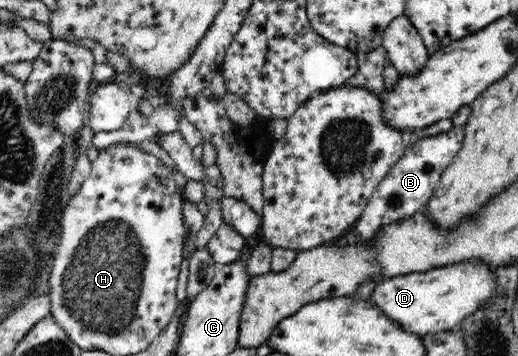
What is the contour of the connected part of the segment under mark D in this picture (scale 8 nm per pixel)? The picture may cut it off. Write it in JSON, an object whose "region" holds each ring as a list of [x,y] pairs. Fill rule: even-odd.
{"region":[[[466,261],[456,265],[444,265],[438,269],[430,269],[426,273],[408,273],[400,277],[386,279],[378,283],[370,297],[392,321],[400,323],[404,331],[426,335],[450,331],[460,325],[466,317],[476,313],[492,295],[496,293],[492,267],[482,261]],[[490,277],[490,279],[488,279]]]}

